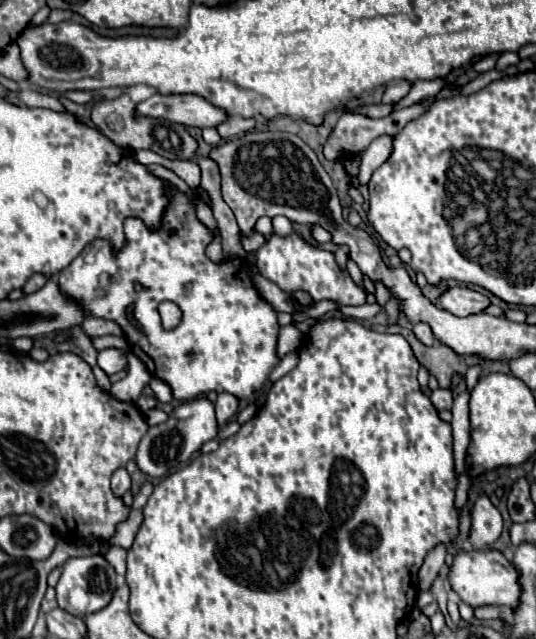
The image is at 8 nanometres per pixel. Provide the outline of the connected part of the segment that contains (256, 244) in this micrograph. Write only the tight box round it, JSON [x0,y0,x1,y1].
[241,233,265,251]

